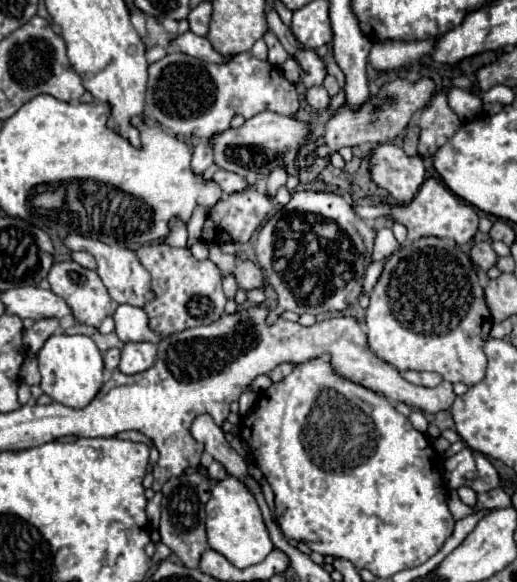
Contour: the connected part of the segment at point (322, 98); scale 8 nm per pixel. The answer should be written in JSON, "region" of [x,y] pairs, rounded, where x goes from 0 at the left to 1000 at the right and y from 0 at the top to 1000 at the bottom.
{"region":[[[607,148],[607,151],[600,151],[600,155],[592,158],[592,168],[596,168],[596,179],[600,179],[603,186],[611,186],[611,189],[627,189],[627,186],[634,182],[634,175],[638,175],[638,165],[634,165],[634,158],[627,155],[627,148]]]}

